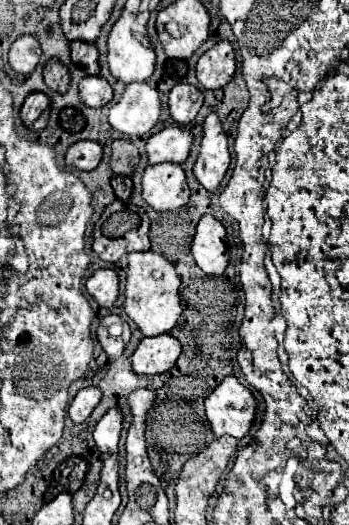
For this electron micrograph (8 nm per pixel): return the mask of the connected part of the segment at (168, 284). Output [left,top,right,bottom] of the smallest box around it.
[124,251,182,337]

